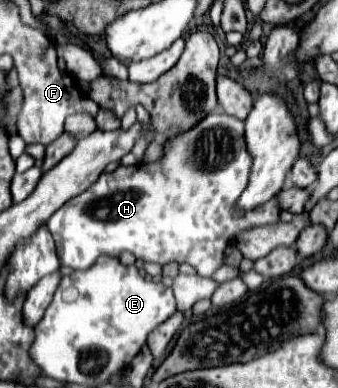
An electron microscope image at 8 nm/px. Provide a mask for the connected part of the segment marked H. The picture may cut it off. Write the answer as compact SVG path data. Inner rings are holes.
M213 112L201 120L193 130L175 136L165 148L163 160L155 164L137 164L137 166L119 166L111 174L101 174L85 192L65 202L49 220L49 232L57 244L57 256L61 266L73 270L91 268L101 256L119 258L123 252L135 254L143 262L155 262L165 266L169 262L187 262L199 276L211 278L223 266L223 252L231 238L251 226L263 226L277 222L279 208L275 198L263 206L247 212L245 216L235 214L233 202L247 186L247 176L251 168L251 158L245 148L243 122L225 116L223 112Z

